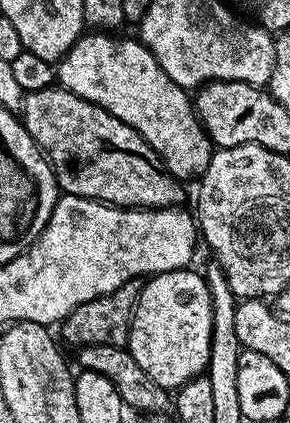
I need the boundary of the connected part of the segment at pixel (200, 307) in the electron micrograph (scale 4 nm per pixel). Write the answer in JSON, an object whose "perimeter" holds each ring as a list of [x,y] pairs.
{"perimeter":[[[181,269],[153,275],[141,286],[136,309],[128,328],[128,352],[146,369],[150,381],[162,385],[170,393],[186,385],[194,377],[205,374],[210,361],[212,340],[212,298],[203,274],[199,270]]]}

